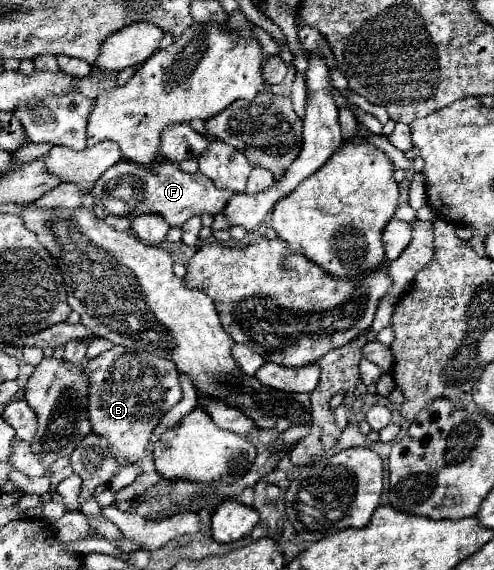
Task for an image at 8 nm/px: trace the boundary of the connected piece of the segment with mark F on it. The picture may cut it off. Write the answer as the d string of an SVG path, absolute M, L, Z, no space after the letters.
M118 161L96 181L96 185L92 189L92 197L94 197L92 211L102 221L106 221L108 225L112 225L120 231L128 231L132 225L132 219L142 213L158 213L172 227L180 227L192 215L222 213L232 195L234 195L234 191L216 189L214 183L200 173L180 171L180 167L176 163L164 163L158 169L158 175L152 175L152 171L144 171L144 167L136 167L126 161Z

